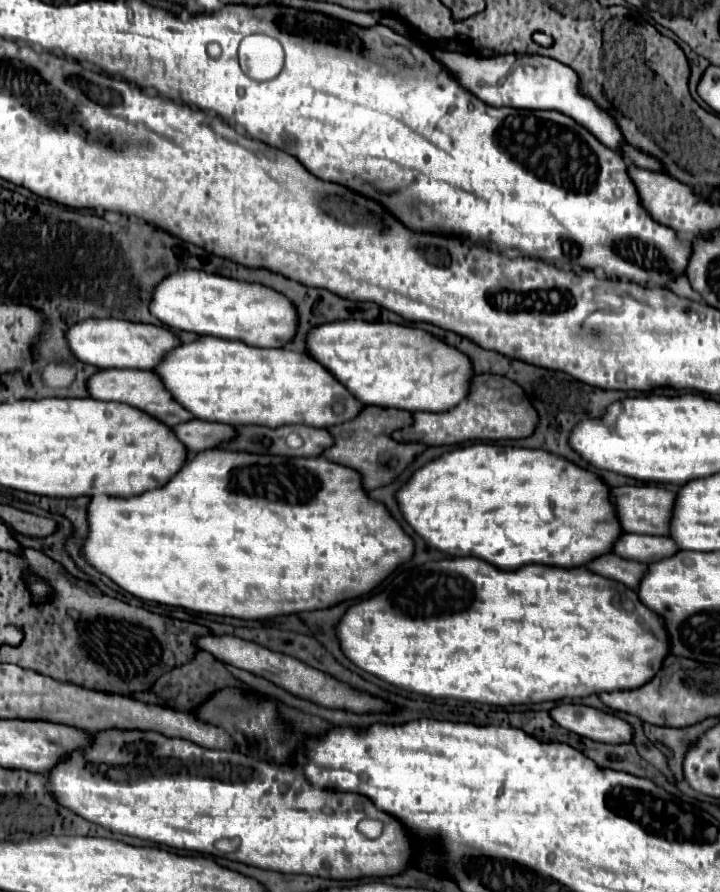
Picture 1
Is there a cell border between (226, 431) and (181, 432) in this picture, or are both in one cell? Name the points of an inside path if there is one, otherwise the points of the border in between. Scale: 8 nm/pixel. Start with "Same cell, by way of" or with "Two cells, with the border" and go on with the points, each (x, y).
Same cell, by way of (182, 431)

